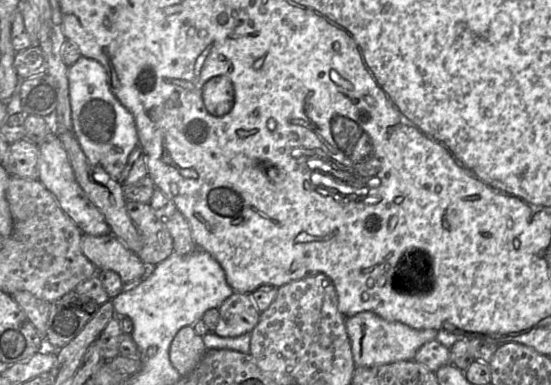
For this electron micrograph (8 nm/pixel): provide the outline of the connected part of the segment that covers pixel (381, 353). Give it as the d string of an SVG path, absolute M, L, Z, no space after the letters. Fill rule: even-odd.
M362 311L345 319L351 352L357 367L384 365L403 360L413 360L418 349L434 340L434 329L415 329L404 323L385 320L371 311Z

